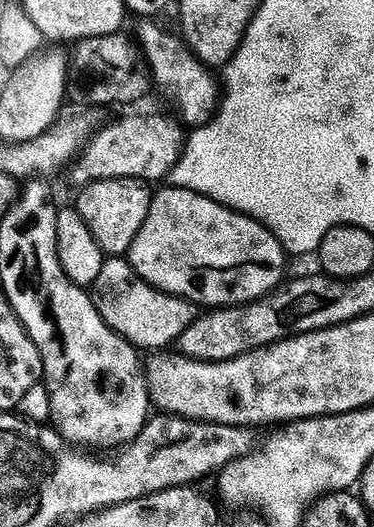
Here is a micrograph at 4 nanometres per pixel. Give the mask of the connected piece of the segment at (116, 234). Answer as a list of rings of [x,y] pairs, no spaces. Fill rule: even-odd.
[[[96,181],[80,192],[83,194],[77,202],[79,213],[108,258],[119,259],[130,254],[149,215],[153,193],[147,189],[150,188],[146,184],[137,181]]]

